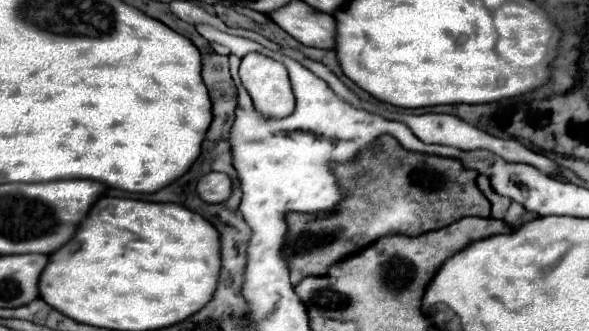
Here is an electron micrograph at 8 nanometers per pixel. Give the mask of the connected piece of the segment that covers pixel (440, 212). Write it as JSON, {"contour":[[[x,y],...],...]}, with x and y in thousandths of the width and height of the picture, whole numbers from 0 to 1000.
{"contour":[[[652,405],[645,411],[632,441],[618,447],[601,483],[584,495],[567,495],[564,520],[574,544],[574,562],[587,574],[587,592],[570,616],[557,647],[543,647],[537,659],[526,653],[526,665],[516,665],[516,647],[492,640],[486,647],[489,677],[489,713],[479,749],[479,773],[489,792],[492,810],[492,846],[496,858],[506,858],[516,834],[550,834],[557,810],[601,767],[615,749],[628,743],[642,719],[655,707],[693,707],[710,713],[727,695],[744,695],[750,683],[761,683],[788,653],[832,653],[832,610],[808,562],[812,520],[788,508],[774,477],[750,477],[737,465],[710,465],[693,459],[669,423],[666,411]]]}

